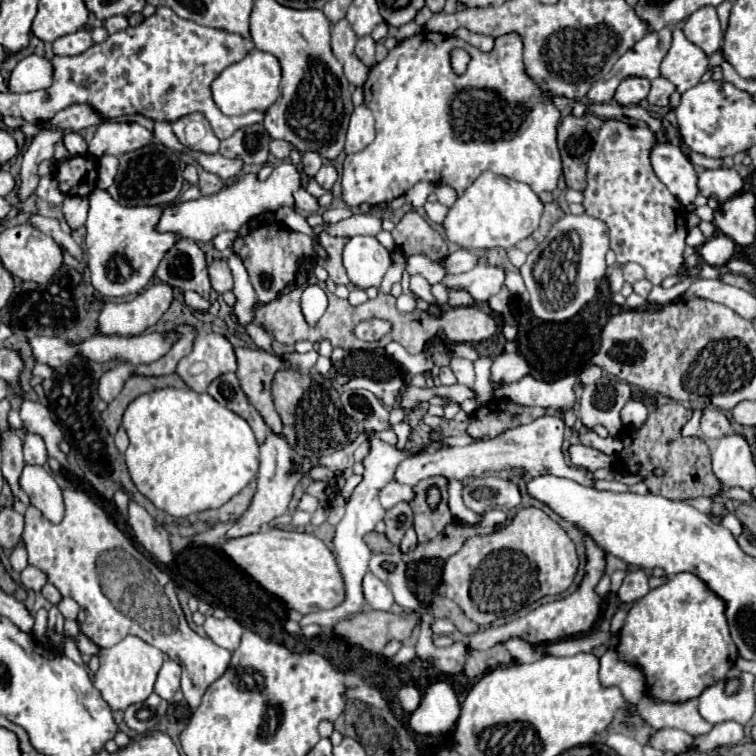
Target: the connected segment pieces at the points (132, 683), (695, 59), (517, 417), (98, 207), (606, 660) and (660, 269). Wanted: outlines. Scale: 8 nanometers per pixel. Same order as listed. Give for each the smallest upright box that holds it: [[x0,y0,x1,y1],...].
[[94,636,164,710],[662,28,708,94],[468,398,546,440],[86,188,176,298],[600,650,645,700],[582,118,688,286]]

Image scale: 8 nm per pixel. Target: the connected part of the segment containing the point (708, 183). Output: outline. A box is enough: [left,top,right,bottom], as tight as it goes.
[698,168,744,202]

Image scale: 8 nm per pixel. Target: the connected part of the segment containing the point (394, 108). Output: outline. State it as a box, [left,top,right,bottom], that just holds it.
[342,30,562,210]

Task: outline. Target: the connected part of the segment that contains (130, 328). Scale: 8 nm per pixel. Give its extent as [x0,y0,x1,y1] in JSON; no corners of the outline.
[100,284,174,336]

